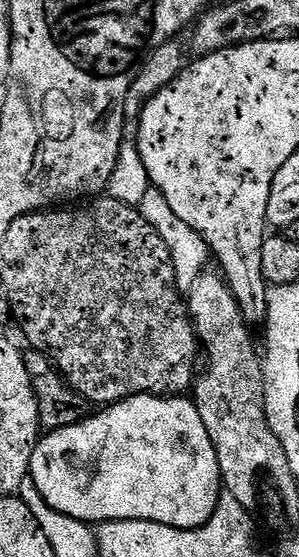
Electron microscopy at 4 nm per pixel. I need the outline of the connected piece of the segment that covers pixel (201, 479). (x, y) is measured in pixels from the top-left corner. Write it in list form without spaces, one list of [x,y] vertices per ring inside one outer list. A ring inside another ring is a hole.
[[[135,395],[120,403],[105,406],[81,423],[49,431],[32,451],[30,477],[58,513],[83,523],[99,525],[115,519],[145,519],[170,525],[179,531],[193,531],[210,521],[222,494],[218,453],[198,417],[195,402],[188,397]]]

